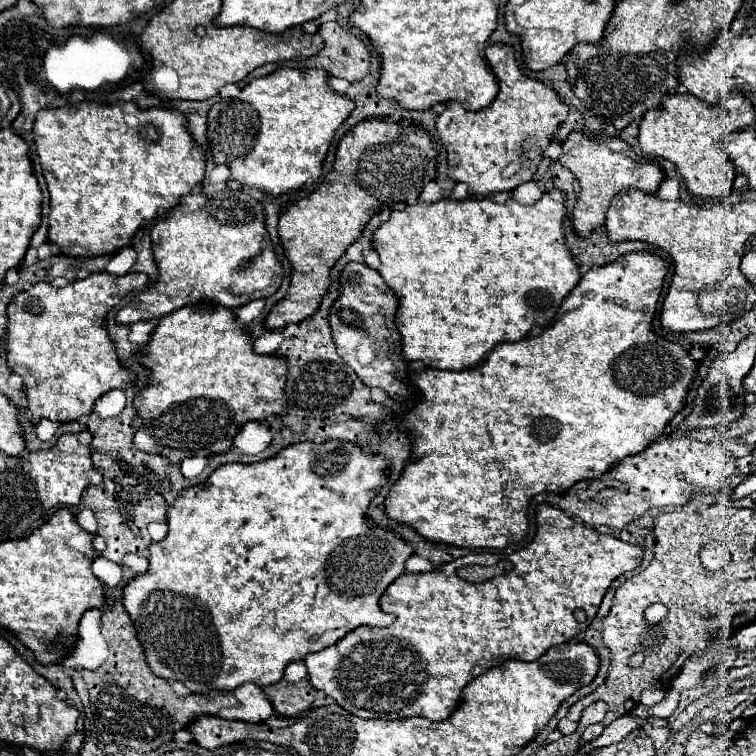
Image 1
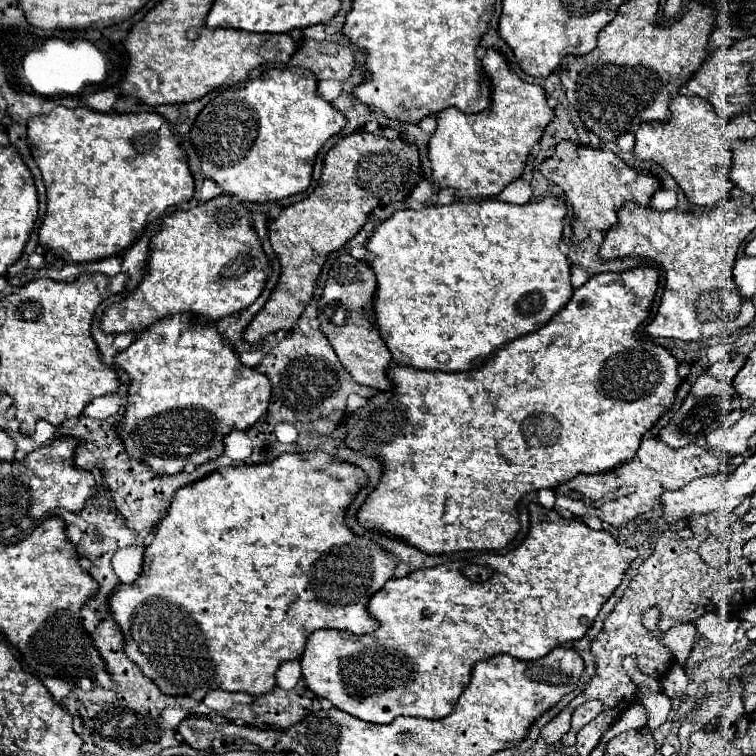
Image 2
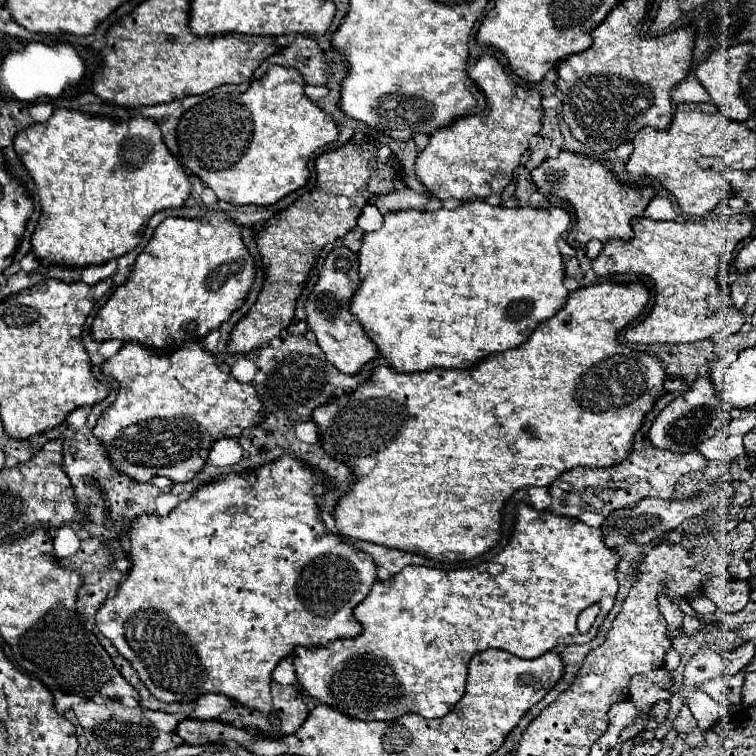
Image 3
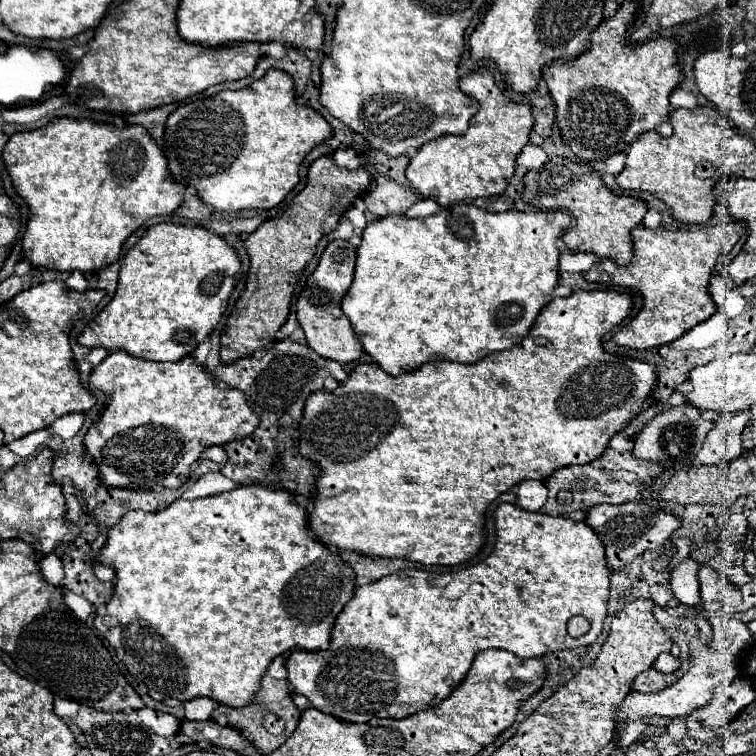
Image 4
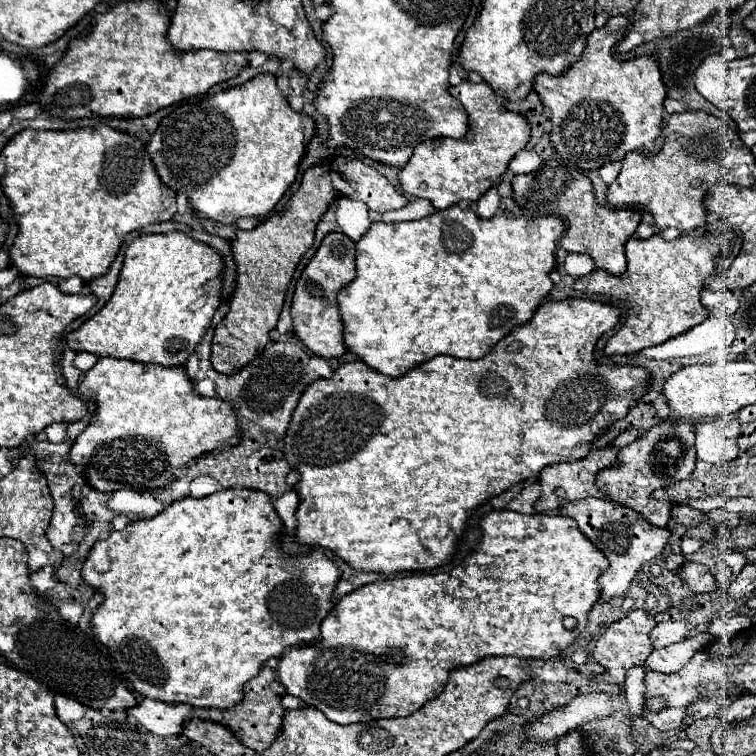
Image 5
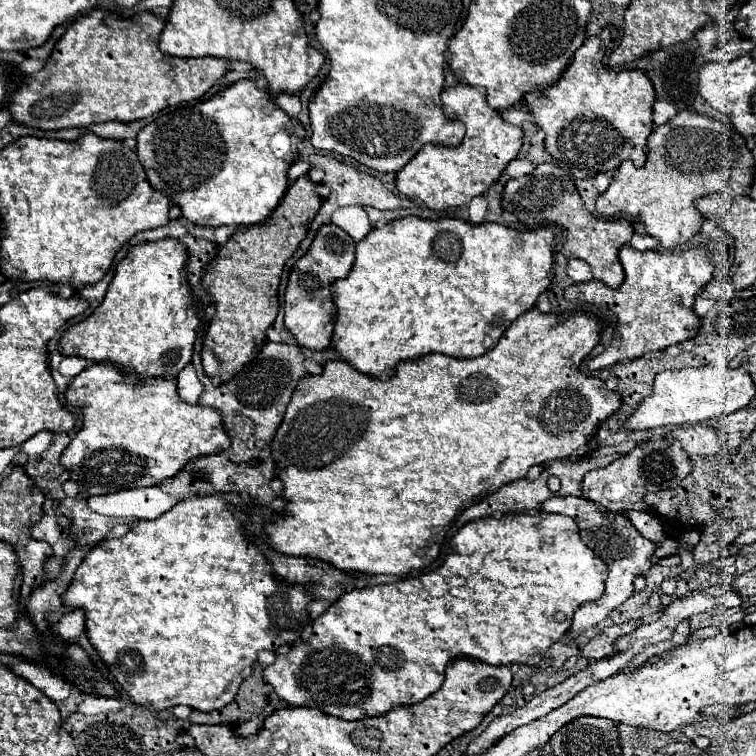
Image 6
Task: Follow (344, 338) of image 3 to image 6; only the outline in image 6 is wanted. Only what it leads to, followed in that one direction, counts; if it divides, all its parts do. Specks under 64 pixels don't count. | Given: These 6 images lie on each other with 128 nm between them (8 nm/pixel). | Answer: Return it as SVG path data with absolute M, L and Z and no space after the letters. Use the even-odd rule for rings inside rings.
M336 224L322 226L306 256L302 256L294 266L284 294L284 322L300 346L310 350L326 350L330 346L336 318L336 306L332 300L330 286L336 280L346 278L352 264L354 240L348 234L344 234L342 228L336 228Z

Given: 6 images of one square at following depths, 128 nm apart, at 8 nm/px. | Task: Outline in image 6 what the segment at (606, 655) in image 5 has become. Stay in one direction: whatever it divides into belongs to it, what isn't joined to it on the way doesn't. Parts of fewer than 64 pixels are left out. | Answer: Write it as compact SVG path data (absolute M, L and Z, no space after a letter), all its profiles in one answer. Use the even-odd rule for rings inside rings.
M630 620L624 624L614 624L610 628L604 628L600 634L596 634L588 644L582 648L582 654L589 660L608 658L616 652L614 644L620 636L626 636L634 632L638 626L642 626L642 620Z

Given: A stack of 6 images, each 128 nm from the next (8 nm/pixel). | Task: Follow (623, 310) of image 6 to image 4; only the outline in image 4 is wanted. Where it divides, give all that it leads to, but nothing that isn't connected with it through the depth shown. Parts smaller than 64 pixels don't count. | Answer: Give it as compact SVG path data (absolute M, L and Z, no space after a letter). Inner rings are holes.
M728 222L700 230L672 230L666 226L650 230L644 224L636 226L632 232L634 256L628 266L619 266L608 258L598 260L586 272L588 282L600 282L620 291L626 289L627 292L638 291L642 294L642 310L614 336L614 342L638 350L652 348L674 342L690 332L696 324L708 320L718 308L708 290L712 268L718 256L730 252L742 234L744 226L740 222Z

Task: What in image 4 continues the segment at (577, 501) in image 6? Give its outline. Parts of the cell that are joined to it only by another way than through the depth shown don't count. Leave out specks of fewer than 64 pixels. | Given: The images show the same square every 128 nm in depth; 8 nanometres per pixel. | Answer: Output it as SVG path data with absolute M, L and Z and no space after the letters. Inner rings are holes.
M634 500L634 502L626 502L626 504L618 504L618 506L602 504L602 506L590 508L586 524L598 532L598 538L606 546L608 566L618 570L618 568L630 564L632 558L636 558L638 554L642 554L646 550L662 548L666 544L666 540L672 536L672 532L676 532L680 528L680 518L666 512L664 508L654 510L652 506L644 504L644 500Z

